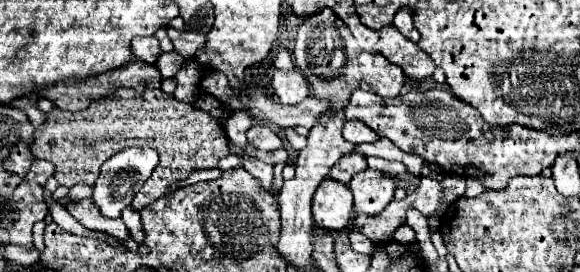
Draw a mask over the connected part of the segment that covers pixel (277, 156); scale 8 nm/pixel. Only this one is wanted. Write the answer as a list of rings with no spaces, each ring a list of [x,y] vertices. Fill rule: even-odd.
[[[247,144],[245,147],[245,153],[272,165],[276,165],[278,163],[288,164],[288,153],[283,148],[273,152],[263,152]]]

